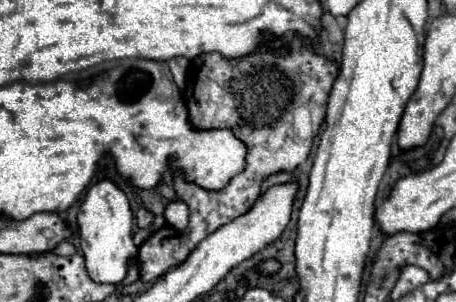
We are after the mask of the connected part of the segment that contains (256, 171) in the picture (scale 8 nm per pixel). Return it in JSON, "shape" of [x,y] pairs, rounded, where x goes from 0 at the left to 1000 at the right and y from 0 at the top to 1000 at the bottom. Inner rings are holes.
{"shape":[[[643,152],[629,185],[603,185],[590,166],[568,166],[524,199],[498,199],[485,179],[445,179],[419,199],[414,272],[401,305],[419,411],[445,430],[511,424],[515,450],[529,457],[546,490],[542,550],[485,636],[445,629],[419,603],[406,603],[397,576],[384,576],[384,636],[419,702],[414,748],[401,768],[384,768],[362,748],[305,815],[300,881],[305,921],[314,921],[314,934],[344,927],[371,887],[401,874],[441,795],[450,795],[489,742],[537,709],[564,662],[568,616],[586,583],[603,570],[643,570],[660,536],[673,530],[682,464],[660,464],[647,450],[643,364],[656,351],[678,358],[695,437],[713,391],[717,318],[739,245],[743,225],[735,205],[695,185],[669,152]]]}

